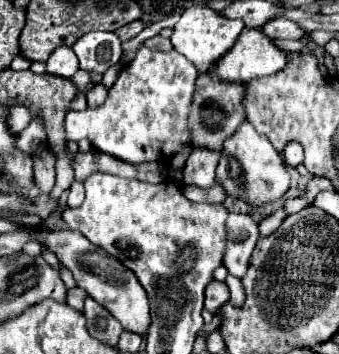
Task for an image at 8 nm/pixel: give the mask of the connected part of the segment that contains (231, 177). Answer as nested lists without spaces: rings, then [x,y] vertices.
[[[244,122],[234,136],[224,142],[224,152],[216,170],[216,180],[224,188],[226,196],[244,200],[250,208],[264,208],[274,200],[282,198],[290,188],[290,174],[284,168],[282,156],[274,150],[274,146],[258,134],[252,124]]]

